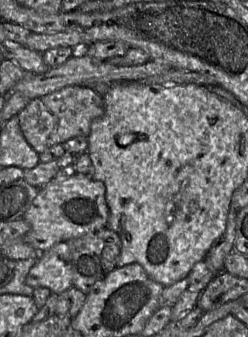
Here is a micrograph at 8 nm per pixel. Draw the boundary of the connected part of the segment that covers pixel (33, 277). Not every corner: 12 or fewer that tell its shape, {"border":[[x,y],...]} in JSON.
{"border":[[67,242],[40,252],[26,283],[61,294],[73,286]]}

